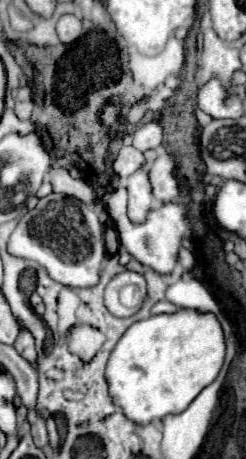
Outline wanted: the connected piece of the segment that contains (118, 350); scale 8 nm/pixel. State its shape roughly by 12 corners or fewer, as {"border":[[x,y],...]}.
{"border":[[213,314],[135,322],[105,370],[135,424],[181,414],[223,366]]}

